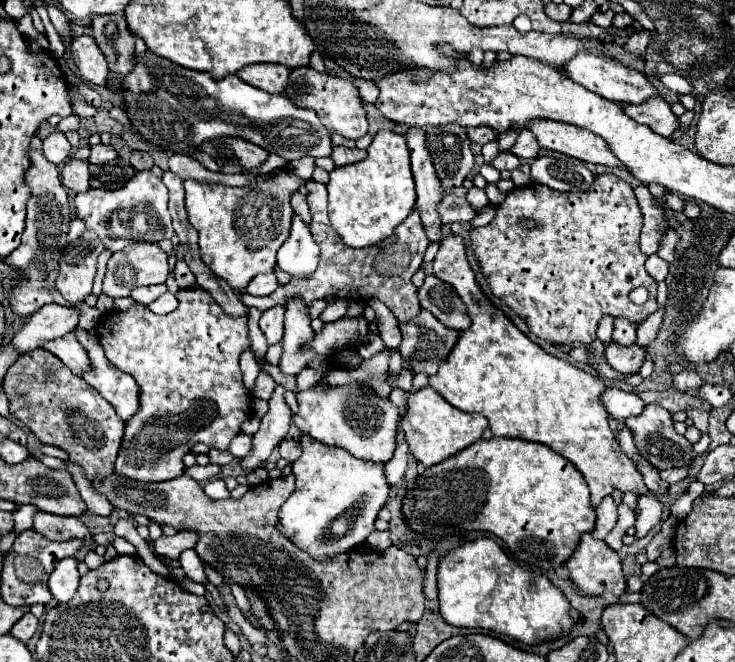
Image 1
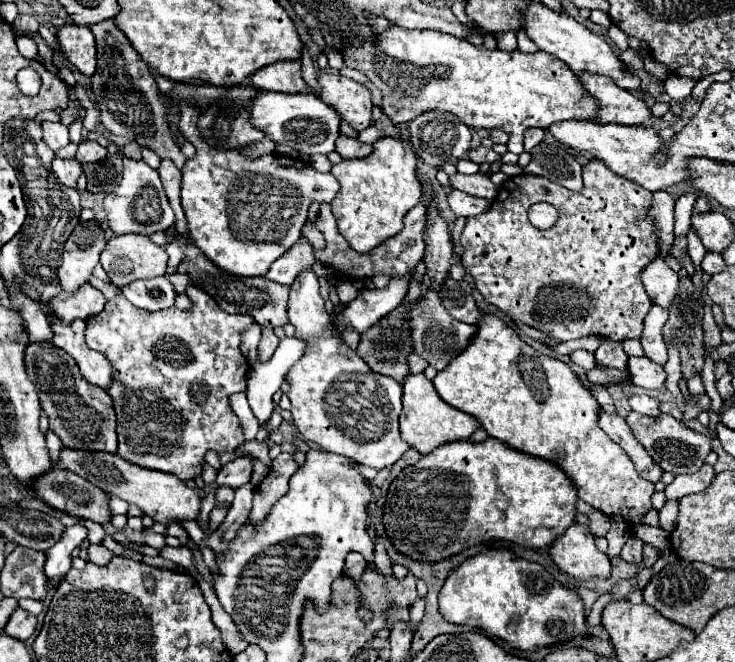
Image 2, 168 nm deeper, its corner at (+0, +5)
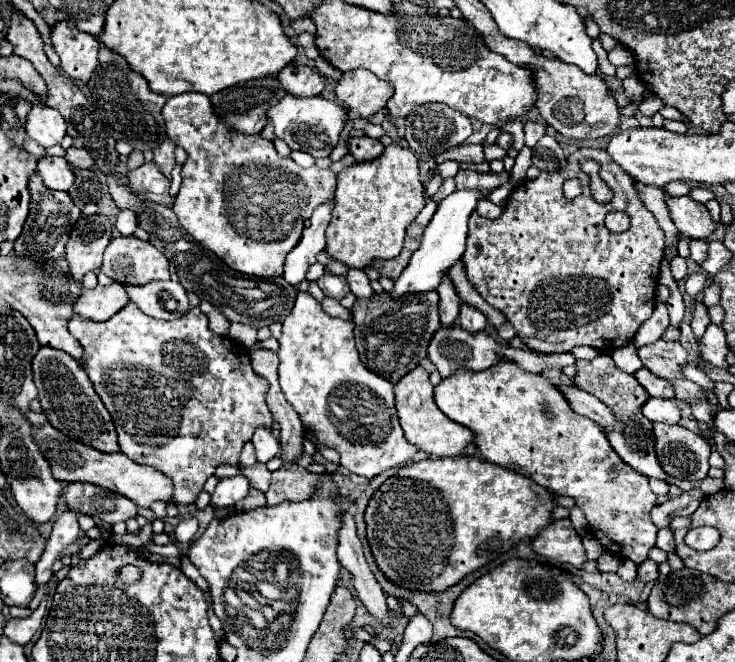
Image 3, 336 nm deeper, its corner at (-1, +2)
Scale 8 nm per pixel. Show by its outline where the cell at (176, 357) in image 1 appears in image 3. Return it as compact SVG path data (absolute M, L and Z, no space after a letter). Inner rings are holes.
M130 302L106 322L94 322L74 314L68 330L86 352L82 366L104 406L110 410L120 450L130 460L170 476L174 482L174 500L182 500L182 504L196 500L218 464L238 464L242 446L258 426L272 426L272 414L264 402L268 382L252 370L250 356L246 356L242 344L210 330L208 316L200 308L192 308L184 318L164 322L148 318Z

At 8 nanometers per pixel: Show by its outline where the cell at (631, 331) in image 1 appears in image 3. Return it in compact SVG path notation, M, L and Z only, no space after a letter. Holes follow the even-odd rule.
M600 352L594 360L578 360L576 362L576 370L578 376L574 378L574 384L590 394L594 394L596 398L600 398L606 406L610 406L616 414L616 426L612 430L606 430L606 436L612 444L612 448L618 452L618 456L632 466L634 470L638 470L640 474L648 476L648 478L658 478L658 480L668 480L668 474L660 468L656 454L654 454L654 438L652 438L652 422L648 422L648 418L642 416L640 406L646 402L648 392L644 392L644 388L640 386L640 382L636 382L634 374L622 372L610 354Z

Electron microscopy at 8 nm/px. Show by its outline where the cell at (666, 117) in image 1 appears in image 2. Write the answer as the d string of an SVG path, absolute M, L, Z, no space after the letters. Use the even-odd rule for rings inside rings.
M589 71L577 73L583 89L597 101L597 115L593 121L599 123L619 123L619 125L643 125L651 119L647 103L639 97L633 97L631 91L617 87L607 75L595 75Z

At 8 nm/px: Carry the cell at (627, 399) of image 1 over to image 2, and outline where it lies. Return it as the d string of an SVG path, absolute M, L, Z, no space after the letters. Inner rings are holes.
M631 395L631 397L629 397L629 405L631 405L633 411L643 413L643 415L657 417L657 415L661 413L661 411L659 411L661 401L655 399L655 397L649 397L649 395Z

